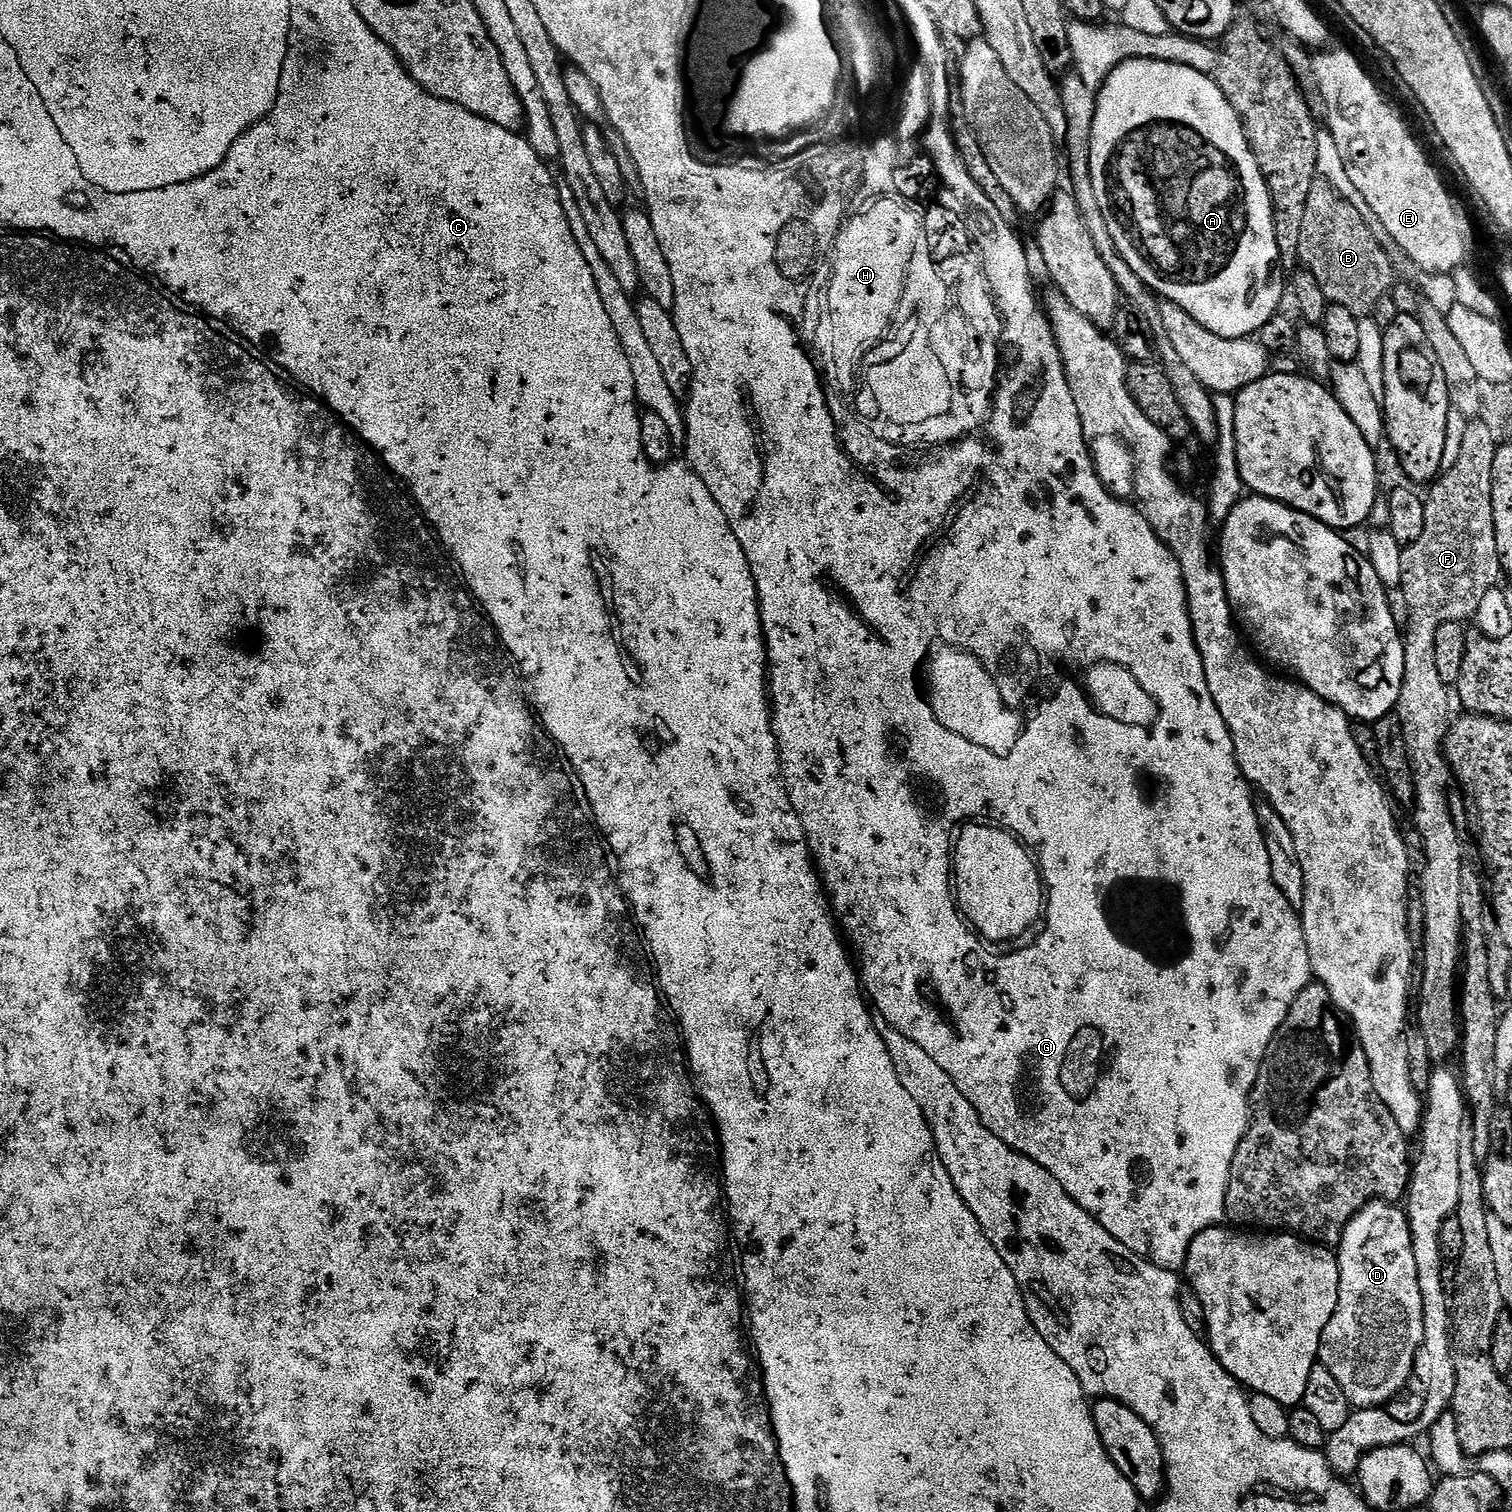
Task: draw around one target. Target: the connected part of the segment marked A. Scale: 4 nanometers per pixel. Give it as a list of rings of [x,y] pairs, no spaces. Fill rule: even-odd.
[[[1127,60],[1119,64],[1106,78],[1096,97],[1093,136],[1090,138],[1090,171],[1093,175],[1095,196],[1102,206],[1110,237],[1130,269],[1142,284],[1169,304],[1182,306],[1194,322],[1206,326],[1222,338],[1252,338],[1270,318],[1281,311],[1280,280],[1276,277],[1280,262],[1278,242],[1275,241],[1275,218],[1272,216],[1272,198],[1267,182],[1259,169],[1255,155],[1248,144],[1243,122],[1223,96],[1216,81],[1207,72],[1199,72],[1185,64],[1161,60]]]

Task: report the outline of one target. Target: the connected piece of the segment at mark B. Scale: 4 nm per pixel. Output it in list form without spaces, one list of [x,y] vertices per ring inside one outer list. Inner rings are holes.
[[[1315,179],[1306,197],[1306,216],[1302,221],[1298,254],[1303,271],[1314,274],[1329,305],[1368,318],[1373,315],[1376,303],[1389,295],[1394,277],[1391,253],[1381,246],[1380,236],[1372,233],[1373,225],[1368,225],[1364,216],[1365,213],[1350,206],[1350,202],[1346,202],[1342,194],[1330,186],[1330,182]]]

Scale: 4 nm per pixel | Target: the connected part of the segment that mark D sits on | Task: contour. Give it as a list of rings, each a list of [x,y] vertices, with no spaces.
[[[1373,1200],[1346,1226],[1338,1245],[1340,1281],[1334,1318],[1322,1330],[1319,1363],[1334,1374],[1353,1409],[1387,1405],[1409,1387],[1418,1350],[1424,1341],[1422,1290],[1418,1290],[1418,1266],[1414,1266],[1414,1246],[1403,1207],[1386,1200]]]

